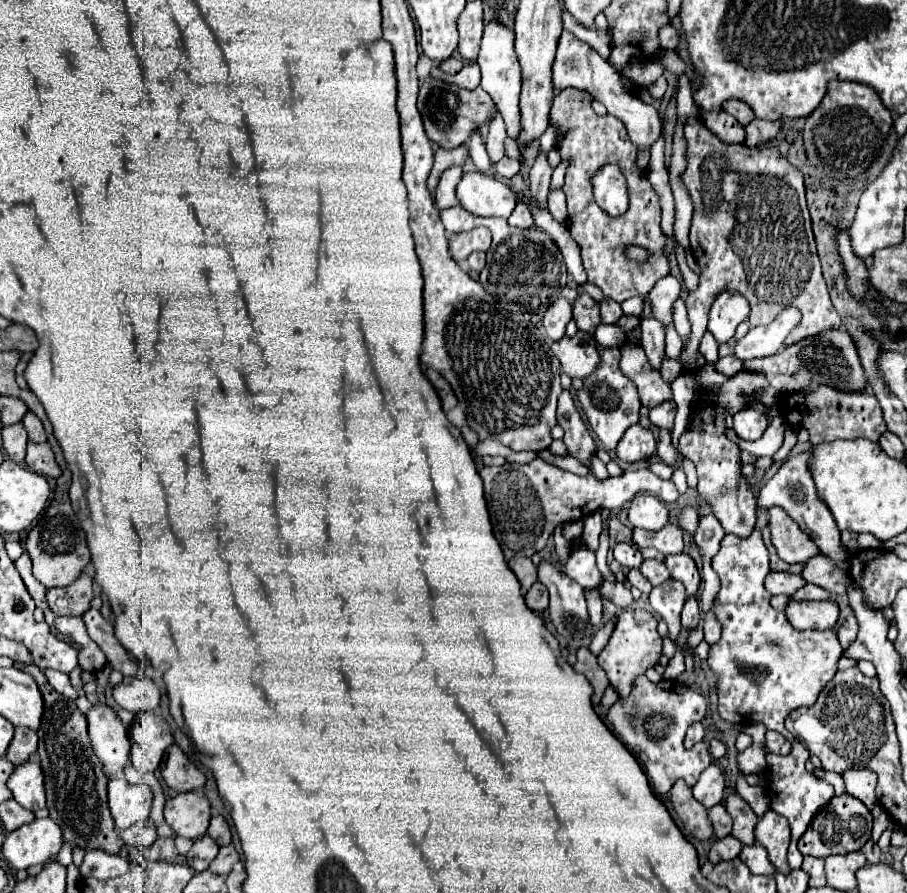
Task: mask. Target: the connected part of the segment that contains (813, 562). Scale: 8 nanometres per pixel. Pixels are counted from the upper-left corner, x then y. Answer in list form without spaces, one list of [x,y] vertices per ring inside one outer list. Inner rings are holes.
[[[820,554],[820,556],[814,556],[810,558],[806,564],[804,564],[804,570],[802,570],[802,576],[806,582],[812,582],[812,584],[818,584],[822,588],[826,588],[832,596],[838,596],[838,594],[846,594],[846,588],[848,588],[848,576],[844,570],[840,570],[828,556]]]

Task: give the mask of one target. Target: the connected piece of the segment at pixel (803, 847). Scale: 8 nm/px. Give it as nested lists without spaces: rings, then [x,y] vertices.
[[[842,794],[842,796],[834,796],[824,808],[820,808],[820,812],[814,816],[812,824],[808,826],[808,830],[798,840],[798,850],[804,856],[814,856],[814,858],[848,854],[848,852],[860,850],[870,840],[870,834],[872,834],[870,810],[858,798]]]

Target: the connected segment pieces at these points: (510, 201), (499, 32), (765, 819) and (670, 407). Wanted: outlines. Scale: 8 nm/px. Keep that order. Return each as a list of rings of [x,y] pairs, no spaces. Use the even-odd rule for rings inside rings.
[[[466,172],[456,186],[456,198],[460,206],[474,216],[498,216],[508,218],[516,206],[512,190],[482,172]]]
[[[490,20],[484,26],[484,36],[480,44],[480,56],[478,56],[478,66],[482,70],[482,88],[492,96],[496,102],[498,112],[502,114],[506,122],[508,136],[516,140],[520,132],[520,112],[518,112],[518,94],[520,94],[520,64],[514,54],[514,32],[504,26],[498,20]]]
[[[768,810],[758,820],[754,836],[756,836],[756,842],[768,850],[768,858],[776,866],[776,870],[782,874],[788,874],[790,872],[790,866],[786,862],[786,852],[788,852],[788,844],[790,844],[788,820],[784,820],[784,816],[780,816],[780,814]]]
[[[668,400],[668,402],[662,402],[658,406],[654,406],[650,410],[650,422],[656,426],[656,428],[664,428],[669,431],[673,430],[674,419],[676,416],[677,406],[674,400]]]

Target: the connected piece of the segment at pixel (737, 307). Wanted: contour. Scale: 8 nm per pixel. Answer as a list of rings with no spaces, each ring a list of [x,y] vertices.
[[[722,292],[710,308],[708,332],[716,336],[718,344],[726,344],[734,336],[738,324],[748,318],[748,312],[750,306],[744,296],[738,292]]]

